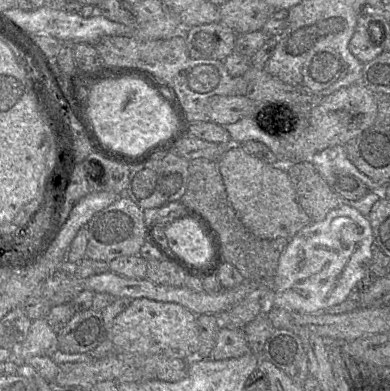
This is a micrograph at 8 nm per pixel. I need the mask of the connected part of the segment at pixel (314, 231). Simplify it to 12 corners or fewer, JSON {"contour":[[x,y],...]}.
{"contour":[[340,204],[292,237],[268,306],[325,313],[372,260],[368,217]]}

